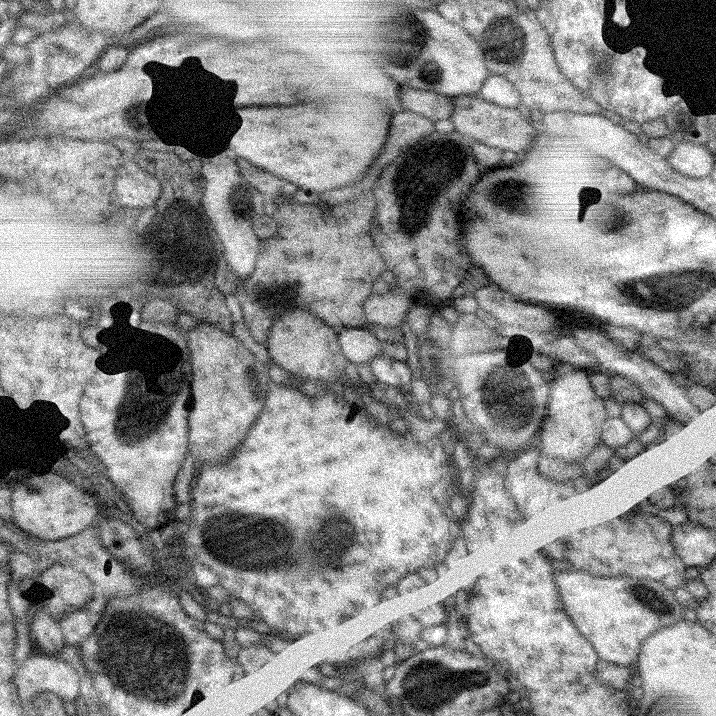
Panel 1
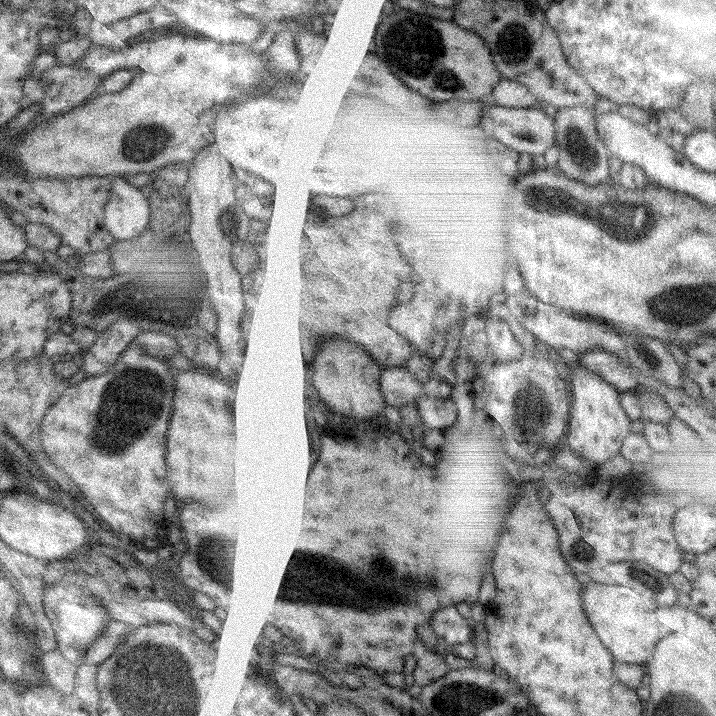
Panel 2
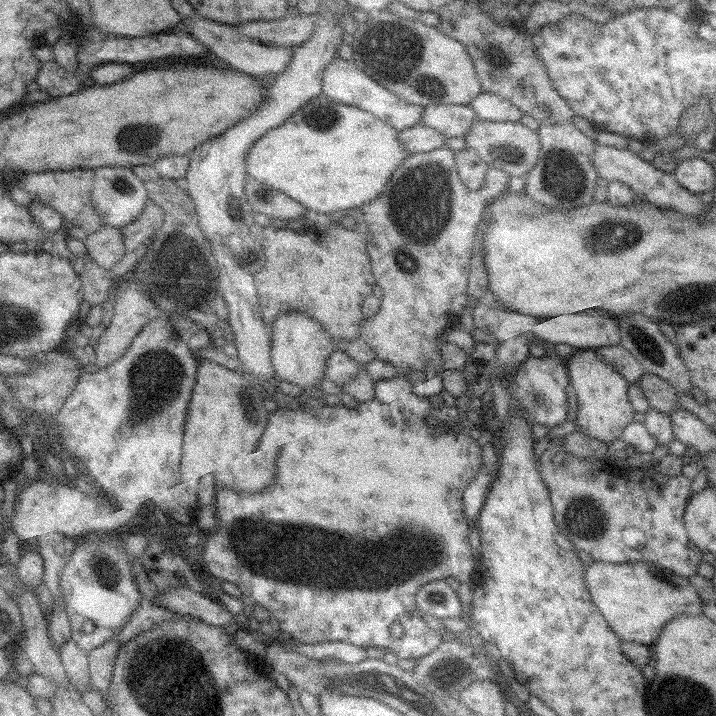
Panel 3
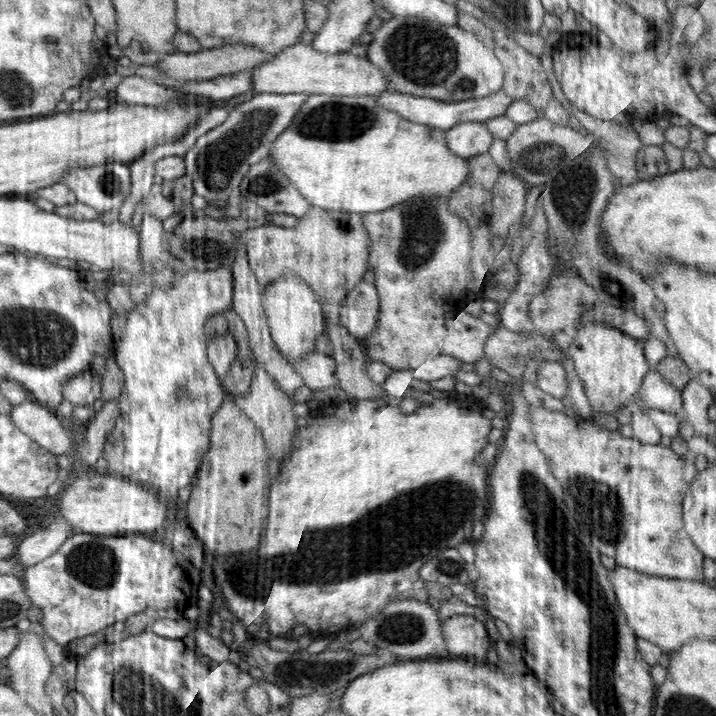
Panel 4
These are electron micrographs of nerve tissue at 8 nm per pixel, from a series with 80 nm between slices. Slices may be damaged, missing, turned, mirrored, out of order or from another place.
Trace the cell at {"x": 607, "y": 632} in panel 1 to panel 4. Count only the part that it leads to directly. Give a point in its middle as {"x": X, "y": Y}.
{"x": 669, "y": 613}

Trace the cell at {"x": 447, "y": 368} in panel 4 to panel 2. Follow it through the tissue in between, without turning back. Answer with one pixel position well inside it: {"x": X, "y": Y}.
{"x": 441, "y": 415}

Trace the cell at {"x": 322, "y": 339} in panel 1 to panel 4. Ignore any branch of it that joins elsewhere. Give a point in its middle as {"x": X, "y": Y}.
{"x": 291, "y": 311}

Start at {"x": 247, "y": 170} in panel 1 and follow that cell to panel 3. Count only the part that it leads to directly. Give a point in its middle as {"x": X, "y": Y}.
{"x": 263, "y": 200}

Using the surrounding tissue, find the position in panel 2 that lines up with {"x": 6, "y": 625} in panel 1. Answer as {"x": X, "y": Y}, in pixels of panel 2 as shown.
{"x": 15, "y": 653}

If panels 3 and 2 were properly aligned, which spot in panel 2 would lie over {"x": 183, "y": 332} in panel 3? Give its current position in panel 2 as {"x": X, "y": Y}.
{"x": 169, "y": 346}

